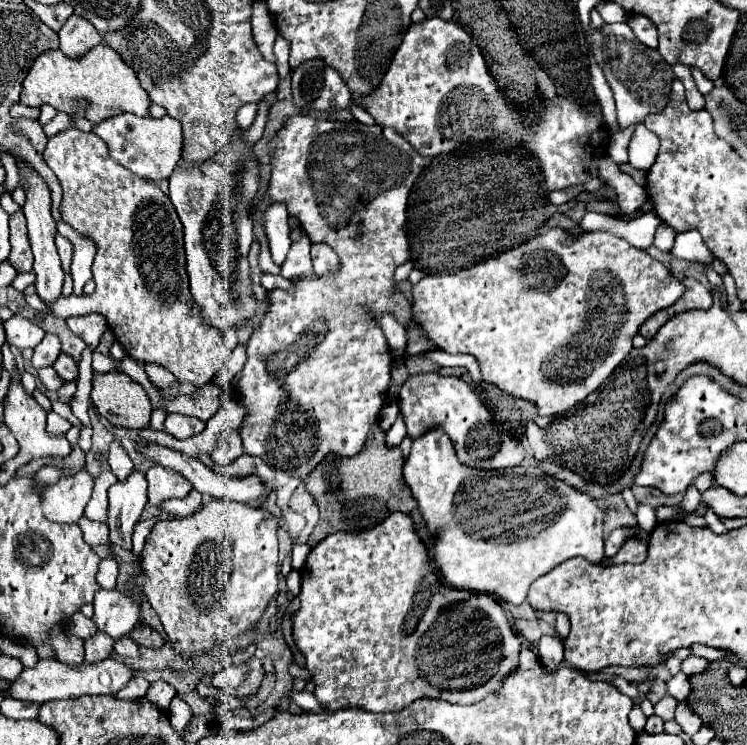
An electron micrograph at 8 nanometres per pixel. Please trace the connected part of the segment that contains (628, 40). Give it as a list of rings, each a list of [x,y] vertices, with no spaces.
[[[604,23],[600,29],[594,29],[590,25],[588,29],[584,29],[584,35],[588,47],[592,49],[592,55],[596,57],[596,63],[604,71],[606,81],[614,93],[620,129],[626,129],[634,123],[642,123],[646,115],[662,111],[666,107],[674,73],[672,65],[668,65],[656,49],[650,49],[640,43],[626,23]]]

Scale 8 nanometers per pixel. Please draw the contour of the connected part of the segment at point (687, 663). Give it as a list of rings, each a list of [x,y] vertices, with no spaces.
[[[690,655],[688,659],[682,661],[682,673],[686,673],[688,677],[704,673],[708,667],[710,667],[710,661],[706,661],[704,657],[698,657],[698,655]]]

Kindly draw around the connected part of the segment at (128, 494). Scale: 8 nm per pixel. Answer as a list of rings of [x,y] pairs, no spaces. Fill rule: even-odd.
[[[134,471],[126,481],[118,481],[108,489],[108,527],[110,541],[122,549],[132,549],[134,525],[146,507],[146,479],[144,473]]]

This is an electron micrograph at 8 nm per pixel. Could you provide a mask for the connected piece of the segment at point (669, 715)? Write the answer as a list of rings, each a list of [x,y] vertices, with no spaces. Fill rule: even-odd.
[[[666,695],[666,697],[662,697],[662,699],[656,703],[654,713],[656,713],[658,717],[662,717],[664,722],[670,721],[670,719],[674,719],[674,709],[676,709],[676,705],[678,705],[678,701],[676,701],[674,697]]]

